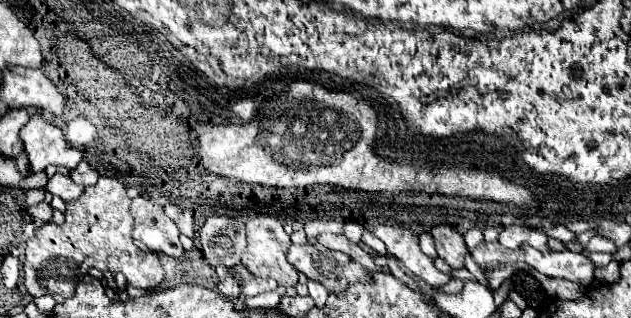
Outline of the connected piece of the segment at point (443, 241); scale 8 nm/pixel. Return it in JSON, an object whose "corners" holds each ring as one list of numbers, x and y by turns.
{"corners":[[437,225,431,229,431,235,435,239,435,247,439,257,451,267,451,269,461,269,463,259,467,255,467,245,463,241,463,235,453,231,447,225]]}

